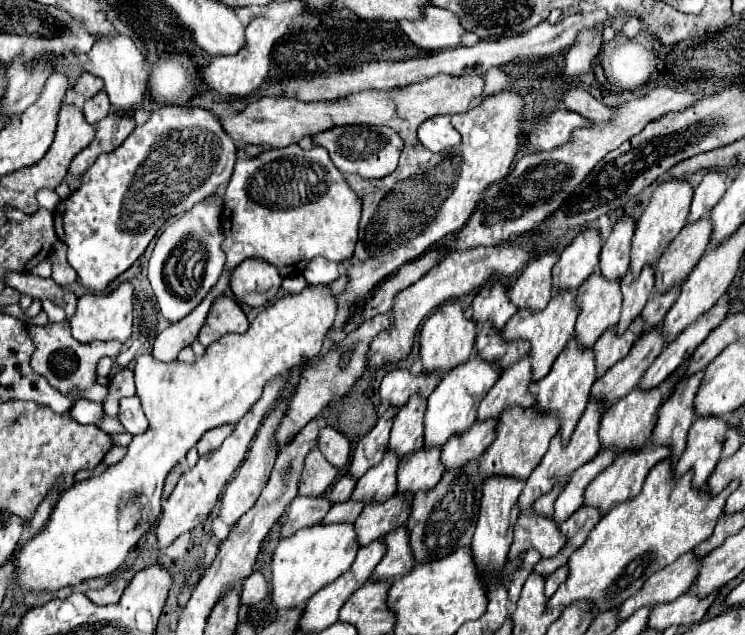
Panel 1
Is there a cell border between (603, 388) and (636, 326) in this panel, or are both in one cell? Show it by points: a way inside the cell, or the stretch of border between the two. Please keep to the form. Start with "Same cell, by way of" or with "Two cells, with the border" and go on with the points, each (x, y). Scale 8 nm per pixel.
Two cells, with the border (597, 379), (607, 374), (607, 371), (616, 365), (616, 362), (628, 356), (632, 346), (634, 346), (641, 335)

